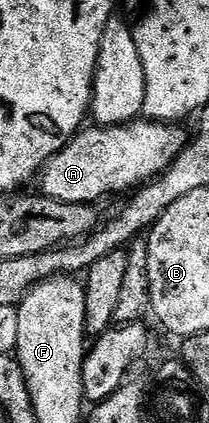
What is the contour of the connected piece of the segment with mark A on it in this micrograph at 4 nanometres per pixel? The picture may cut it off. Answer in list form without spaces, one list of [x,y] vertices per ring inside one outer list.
[[[138,118],[127,124],[89,127],[82,127],[81,131],[70,140],[68,146],[53,155],[41,169],[39,185],[41,184],[40,191],[44,195],[68,204],[96,205],[97,200],[103,199],[104,196],[113,196],[116,192],[128,193],[149,183],[150,180],[157,179],[162,173],[168,171],[173,160],[180,155],[187,143],[187,135],[185,136],[184,130],[181,129],[184,127],[160,124],[158,120]]]

